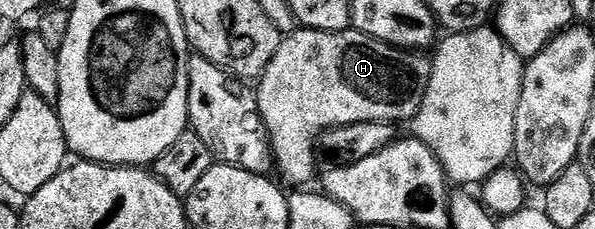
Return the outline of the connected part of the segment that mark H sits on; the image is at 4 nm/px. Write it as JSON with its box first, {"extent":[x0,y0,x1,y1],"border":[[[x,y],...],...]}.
{"extent":[257,27,431,186],"border":[[[300,27],[291,35],[284,35],[279,42],[279,49],[277,54],[273,54],[271,65],[266,68],[262,76],[258,77],[257,95],[259,98],[259,113],[263,115],[263,121],[267,127],[267,133],[271,135],[271,152],[275,155],[275,168],[277,172],[283,175],[282,183],[297,184],[293,186],[307,186],[311,180],[311,175],[314,174],[315,168],[315,139],[318,138],[322,132],[327,132],[330,128],[341,130],[350,124],[357,122],[377,122],[378,120],[385,120],[388,122],[400,122],[399,120],[407,120],[407,122],[414,121],[415,115],[419,113],[421,102],[425,98],[425,90],[429,86],[429,78],[431,77],[431,60],[426,55],[420,54],[415,50],[404,50],[402,48],[395,48],[391,44],[383,44],[379,40],[367,36],[363,32],[356,32],[348,30],[345,32],[318,32],[312,28]]]}

